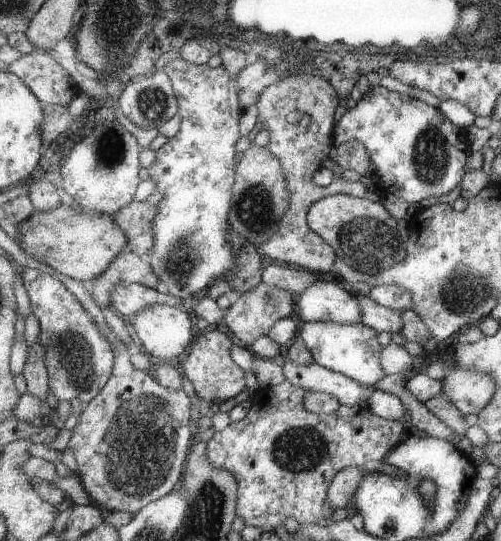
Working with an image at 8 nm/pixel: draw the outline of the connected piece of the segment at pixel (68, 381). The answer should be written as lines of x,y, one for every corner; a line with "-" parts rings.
40,272
36,279
28,283
26,290
31,309
41,325
39,343
45,348
45,363
49,372
49,387
58,400
79,399
81,403
93,401
108,384
114,370
114,351
110,343
102,338
102,333
94,325
90,313
82,307
74,293
66,289
66,285
50,273

